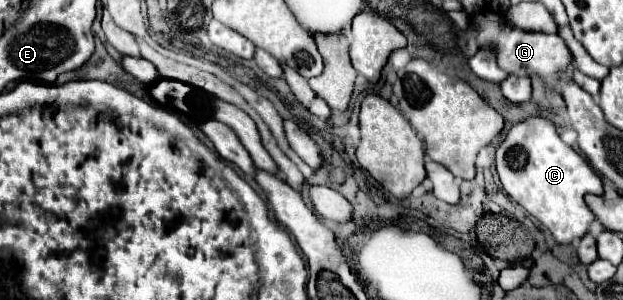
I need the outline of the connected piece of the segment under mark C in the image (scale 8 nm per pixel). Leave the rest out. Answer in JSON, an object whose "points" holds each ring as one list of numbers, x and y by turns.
{"points":[[529,117,509,129,507,137,497,147,497,175,501,179,505,193,525,211,529,211,541,225,545,225,559,245,567,245,573,239,577,241,587,233,587,227,595,219,595,215,587,209,583,197,587,193,593,195,603,193,603,183,599,175,579,153,575,153,567,143,561,141,561,137,555,131,555,125,543,117]]}

